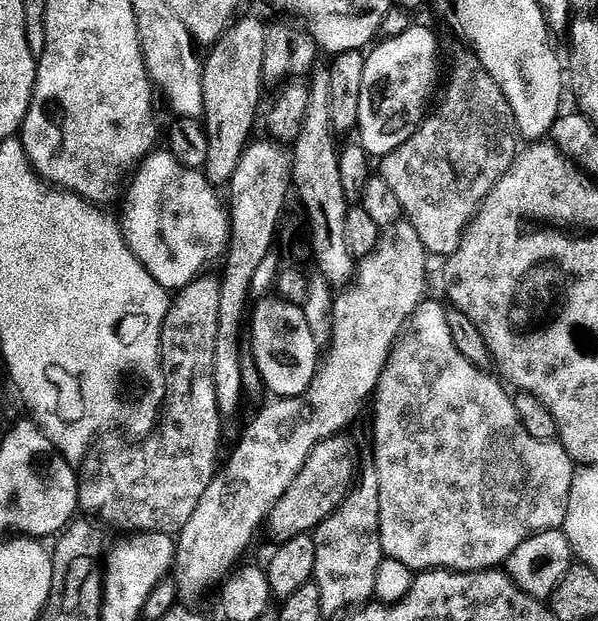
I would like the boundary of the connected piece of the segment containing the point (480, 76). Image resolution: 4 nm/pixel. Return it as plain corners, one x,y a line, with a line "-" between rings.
463,49
452,58
452,75
448,78
440,111
424,123
421,121
406,144
379,159
379,177
390,184
394,196
398,196
398,204
402,204
404,218
414,228
414,232
418,232
418,240
422,240
424,249
432,256
450,256
456,251
464,229
471,224
472,217
494,184
498,184
500,177
514,164
518,153
516,117
502,88
492,79
490,72
486,72
478,56
471,49

